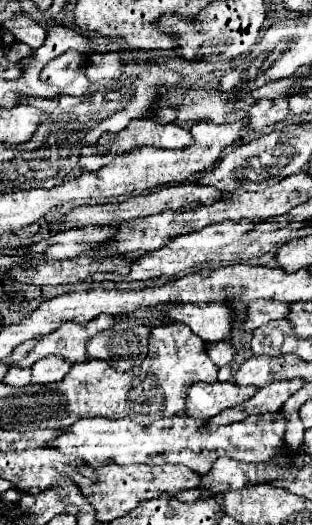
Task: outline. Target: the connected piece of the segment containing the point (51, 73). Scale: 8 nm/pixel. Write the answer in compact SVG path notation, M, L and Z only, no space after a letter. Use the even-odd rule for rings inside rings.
M67 51L41 69L41 81L53 85L61 95L83 95L89 81L85 75L85 57L77 51Z

